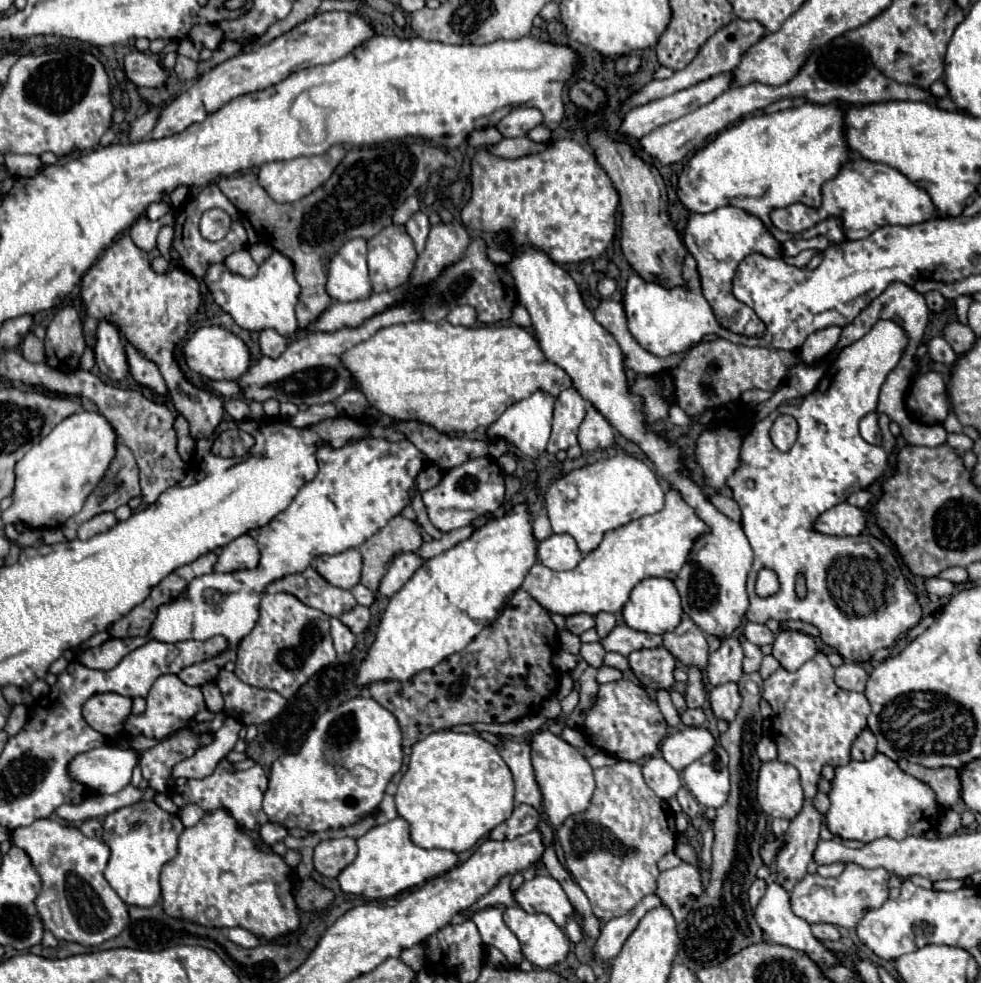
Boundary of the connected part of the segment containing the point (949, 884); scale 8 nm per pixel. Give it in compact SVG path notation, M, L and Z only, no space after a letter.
M941 880L933 883L933 888L940 891L955 891L963 887L964 880Z

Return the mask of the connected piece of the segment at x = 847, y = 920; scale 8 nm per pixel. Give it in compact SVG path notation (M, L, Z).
M849 863L839 877L821 877L807 873L791 891L791 909L807 923L831 923L837 927L855 927L869 909L881 907L889 899L889 871L883 867L865 869Z

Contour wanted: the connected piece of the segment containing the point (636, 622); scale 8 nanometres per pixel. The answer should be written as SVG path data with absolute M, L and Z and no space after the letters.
M649 577L649 579L643 579L641 583L637 583L635 589L631 591L631 597L623 607L623 621L625 621L625 625L629 625L635 631L663 635L667 631L673 631L679 625L681 613L683 613L681 599L679 599L679 593L677 593L673 581Z

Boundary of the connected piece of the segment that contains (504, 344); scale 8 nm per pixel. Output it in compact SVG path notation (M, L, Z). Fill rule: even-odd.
M445 319L443 321L435 321L435 323L417 321L417 323L391 325L391 327L379 329L369 341L361 341L361 345L355 345L353 349L345 351L345 357L341 357L341 359L345 361L345 367L353 373L353 377L357 377L357 389L365 393L365 397L367 397L367 401L369 401L371 407L375 407L377 411L389 415L391 419L415 419L417 417L419 421L425 421L425 423L433 425L437 431L447 433L447 435L449 433L471 433L479 425L481 427L489 427L491 423L495 423L501 417L501 413L509 405L513 405L513 403L517 403L517 401L533 395L535 391L545 391L545 393L557 397L561 391L573 387L571 377L561 367L557 367L555 363L547 361L545 355L543 355L543 351L541 351L541 347L539 347L539 343L537 343L537 339L529 331L525 331L523 327L519 327L519 325L481 325L481 327L461 327L459 325L457 327L457 325L451 325Z

